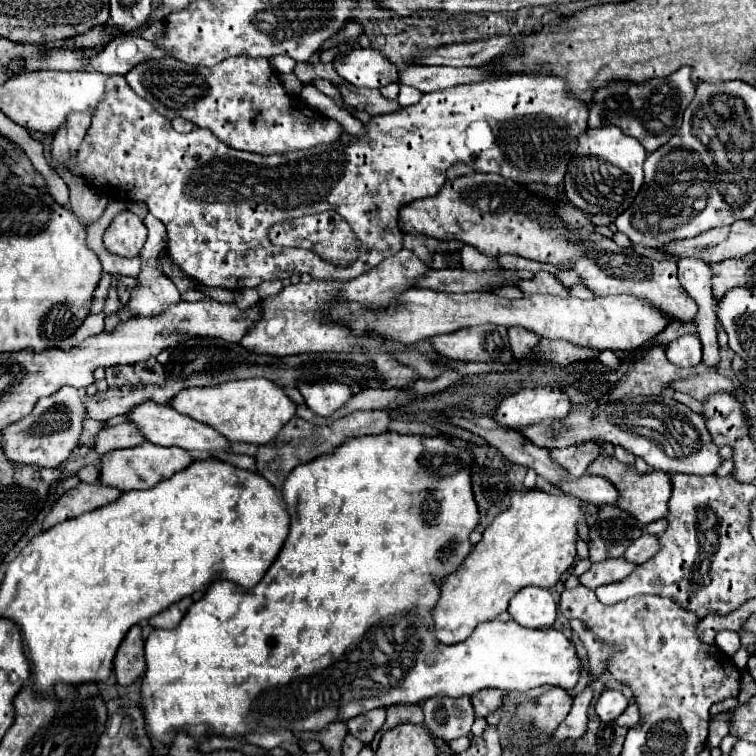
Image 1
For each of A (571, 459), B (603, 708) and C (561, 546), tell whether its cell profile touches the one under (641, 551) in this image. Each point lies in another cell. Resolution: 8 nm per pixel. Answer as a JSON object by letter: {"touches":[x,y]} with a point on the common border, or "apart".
{"A":"apart","B":"apart","C":"apart"}

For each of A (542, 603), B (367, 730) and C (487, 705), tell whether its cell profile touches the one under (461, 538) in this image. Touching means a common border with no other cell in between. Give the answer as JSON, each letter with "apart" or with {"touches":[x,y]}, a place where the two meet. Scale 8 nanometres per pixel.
{"A":{"touches":[529,627]},"B":{"touches":[365,713]},"C":{"touches":[488,688]}}

